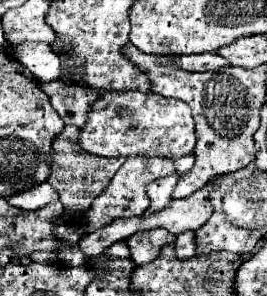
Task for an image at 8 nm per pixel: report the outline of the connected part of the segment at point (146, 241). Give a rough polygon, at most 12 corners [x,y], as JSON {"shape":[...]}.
{"shape":[[166,229],[135,233],[127,239],[136,265],[155,260],[176,236]]}

